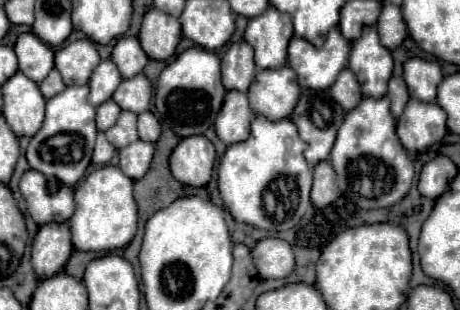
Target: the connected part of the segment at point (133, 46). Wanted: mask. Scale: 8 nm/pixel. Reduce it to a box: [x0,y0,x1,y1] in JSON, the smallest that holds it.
[111,37,149,79]

